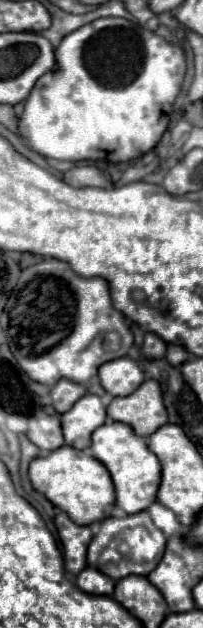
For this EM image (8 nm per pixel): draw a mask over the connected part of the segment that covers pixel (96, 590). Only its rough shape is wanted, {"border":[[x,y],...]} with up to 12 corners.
{"border":[[87,566],[77,586],[87,594],[111,596],[115,582]]}

